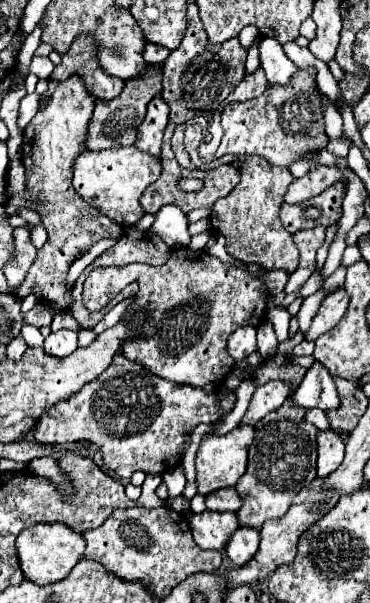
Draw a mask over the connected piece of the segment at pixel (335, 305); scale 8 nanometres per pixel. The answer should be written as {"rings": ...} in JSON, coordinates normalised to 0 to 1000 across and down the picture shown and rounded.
{"rings":[[[914,479],[892,489],[881,489],[876,499],[865,502],[865,509],[859,509],[849,529],[843,529],[838,546],[822,552],[822,562],[854,566],[870,552],[892,549],[930,526],[941,502],[946,502],[946,489],[935,489],[930,479]]]}

